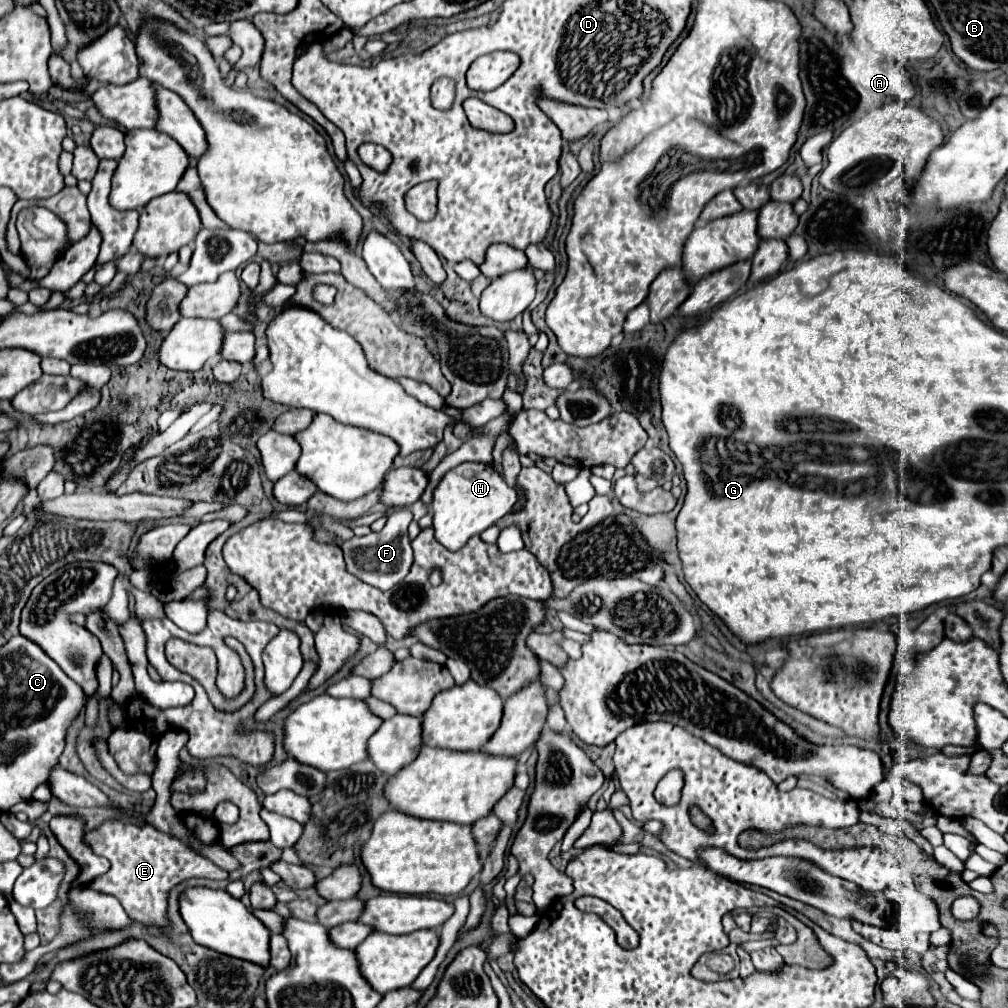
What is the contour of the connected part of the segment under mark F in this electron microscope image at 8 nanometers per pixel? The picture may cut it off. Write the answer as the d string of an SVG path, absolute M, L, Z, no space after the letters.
M396 510L388 516L388 522L380 532L370 532L368 536L352 536L344 540L342 552L344 552L348 572L380 590L390 590L392 586L402 582L412 566L412 548L408 538L410 522L412 522L412 512Z

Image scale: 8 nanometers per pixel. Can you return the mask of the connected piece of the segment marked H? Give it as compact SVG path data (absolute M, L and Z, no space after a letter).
M464 462L444 474L440 484L434 490L432 514L434 514L434 530L436 540L448 550L462 548L468 538L484 532L492 524L496 524L502 516L506 516L516 502L516 492L508 488L502 474L494 468L478 462Z

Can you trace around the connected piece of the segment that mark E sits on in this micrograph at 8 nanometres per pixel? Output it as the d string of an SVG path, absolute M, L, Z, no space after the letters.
M110 820L96 830L86 832L86 842L92 842L92 850L111 863L110 870L104 876L90 882L90 888L116 896L126 914L138 922L144 922L146 926L168 926L166 896L174 884L186 878L228 878L228 872L216 868L210 860L196 854L188 844L182 844L178 838L170 838L168 834L158 832L148 824Z

